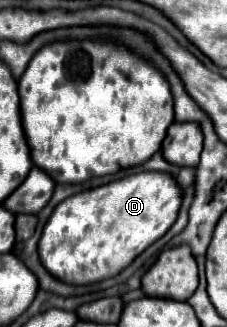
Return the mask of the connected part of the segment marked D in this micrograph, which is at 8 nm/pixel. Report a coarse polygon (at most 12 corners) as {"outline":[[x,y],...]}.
{"outline":[[142,171],[64,199],[40,257],[66,283],[118,275],[178,219]]}

